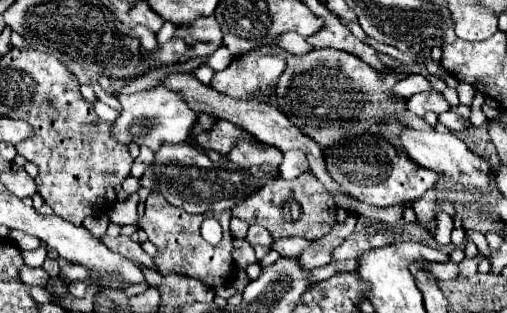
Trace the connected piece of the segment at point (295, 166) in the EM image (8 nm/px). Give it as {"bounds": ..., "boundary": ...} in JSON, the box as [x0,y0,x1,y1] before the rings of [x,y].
{"bounds":[279,151,309,179],"boundary":[[[287,151],[283,157],[283,163],[279,167],[281,177],[295,179],[305,171],[309,171],[309,163],[307,163],[307,157],[303,157],[303,151]]]}

